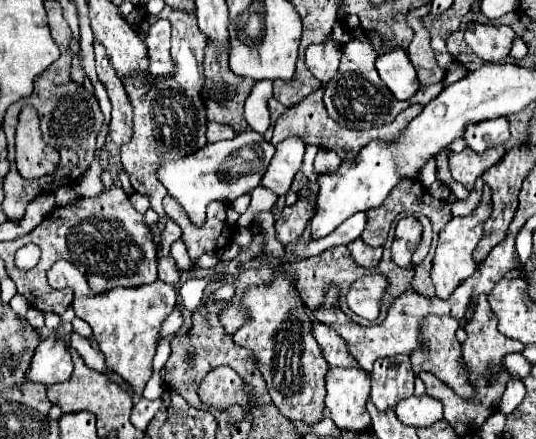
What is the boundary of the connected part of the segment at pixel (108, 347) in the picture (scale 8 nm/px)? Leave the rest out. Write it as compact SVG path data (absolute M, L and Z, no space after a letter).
M163 281L151 285L139 285L133 289L111 289L101 295L83 295L73 299L75 315L87 321L93 329L93 337L105 355L107 367L121 375L133 389L135 395L141 395L145 383L153 373L153 357L159 343L159 331L165 317L173 311L177 301L175 289Z

